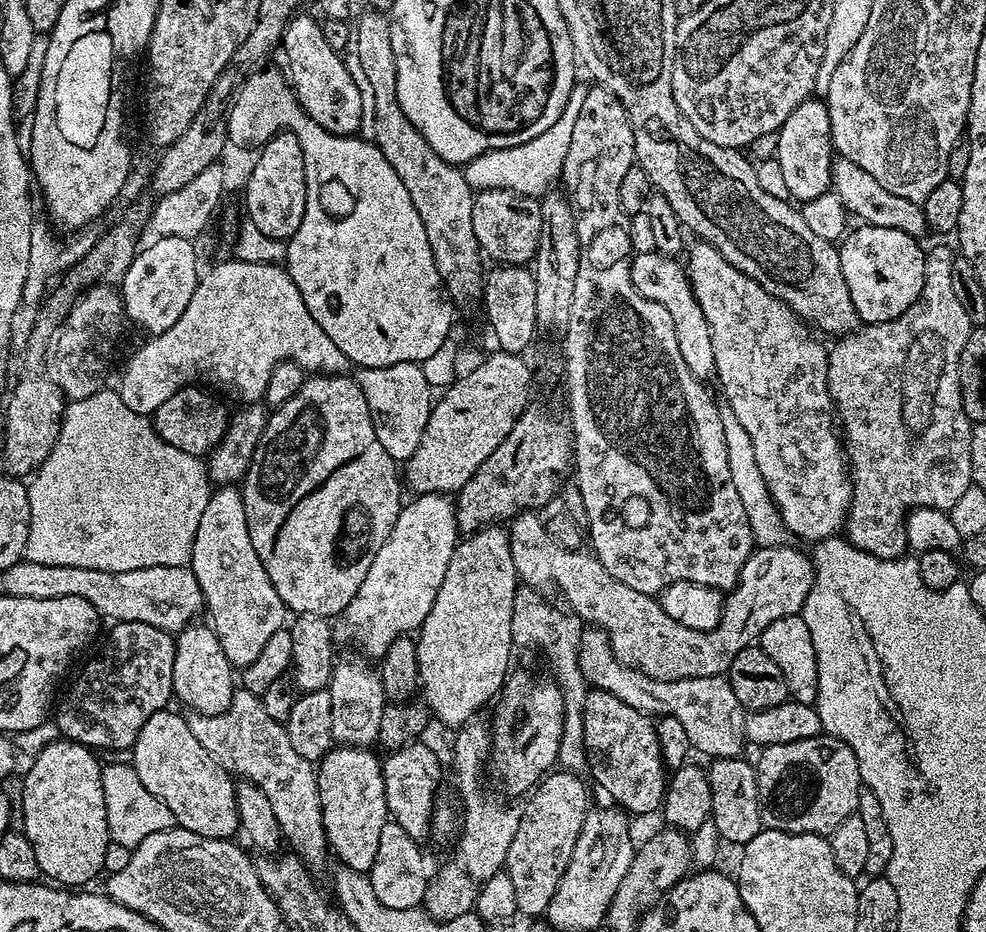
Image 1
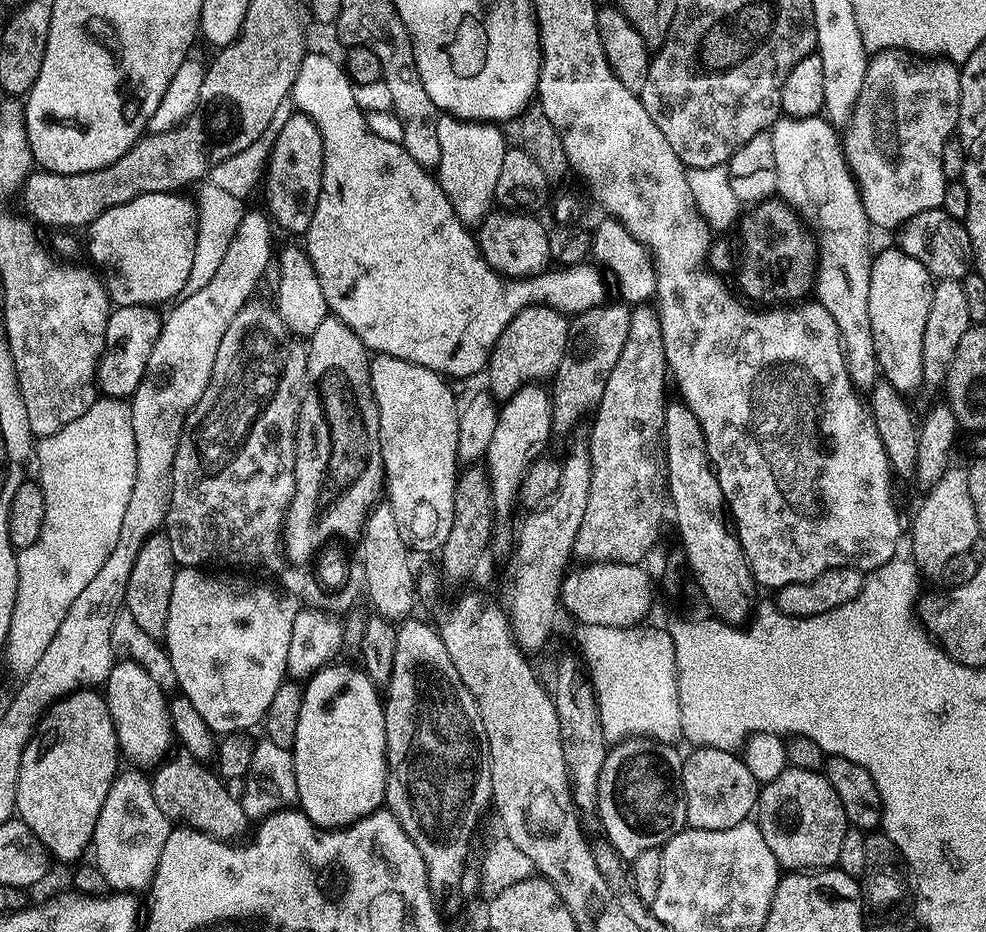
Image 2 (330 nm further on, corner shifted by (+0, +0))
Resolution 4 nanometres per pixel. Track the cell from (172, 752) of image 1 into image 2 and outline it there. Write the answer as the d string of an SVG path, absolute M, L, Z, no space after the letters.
M127 658L117 659L102 685L102 695L116 727L116 741L120 743L121 753L127 759L129 756L140 764L150 764L156 759L159 761L169 751L168 746L174 742L168 713L169 697L165 689L160 688L158 682L146 674L146 670L142 670L142 666Z

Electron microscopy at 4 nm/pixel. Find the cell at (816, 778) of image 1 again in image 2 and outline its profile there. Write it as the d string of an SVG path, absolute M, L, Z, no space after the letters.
M784 768L774 782L761 787L754 819L781 869L815 872L839 865L838 850L842 850L842 838L850 825L834 786L820 772Z

